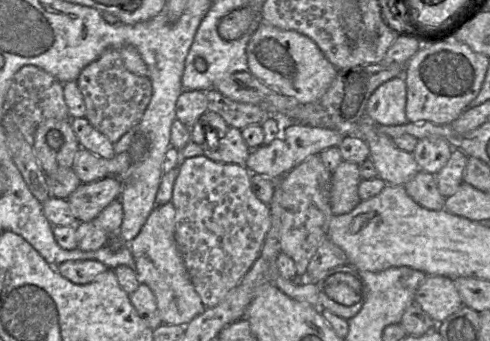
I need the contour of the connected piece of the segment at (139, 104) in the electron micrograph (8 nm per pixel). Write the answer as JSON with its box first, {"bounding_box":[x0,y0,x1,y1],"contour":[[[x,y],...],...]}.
{"bounding_box":[77,48,152,143],"contour":[[[109,48],[88,64],[77,78],[83,95],[87,120],[112,143],[127,131],[137,127],[152,97],[152,84],[148,76],[138,76],[124,65],[120,50]]]}

